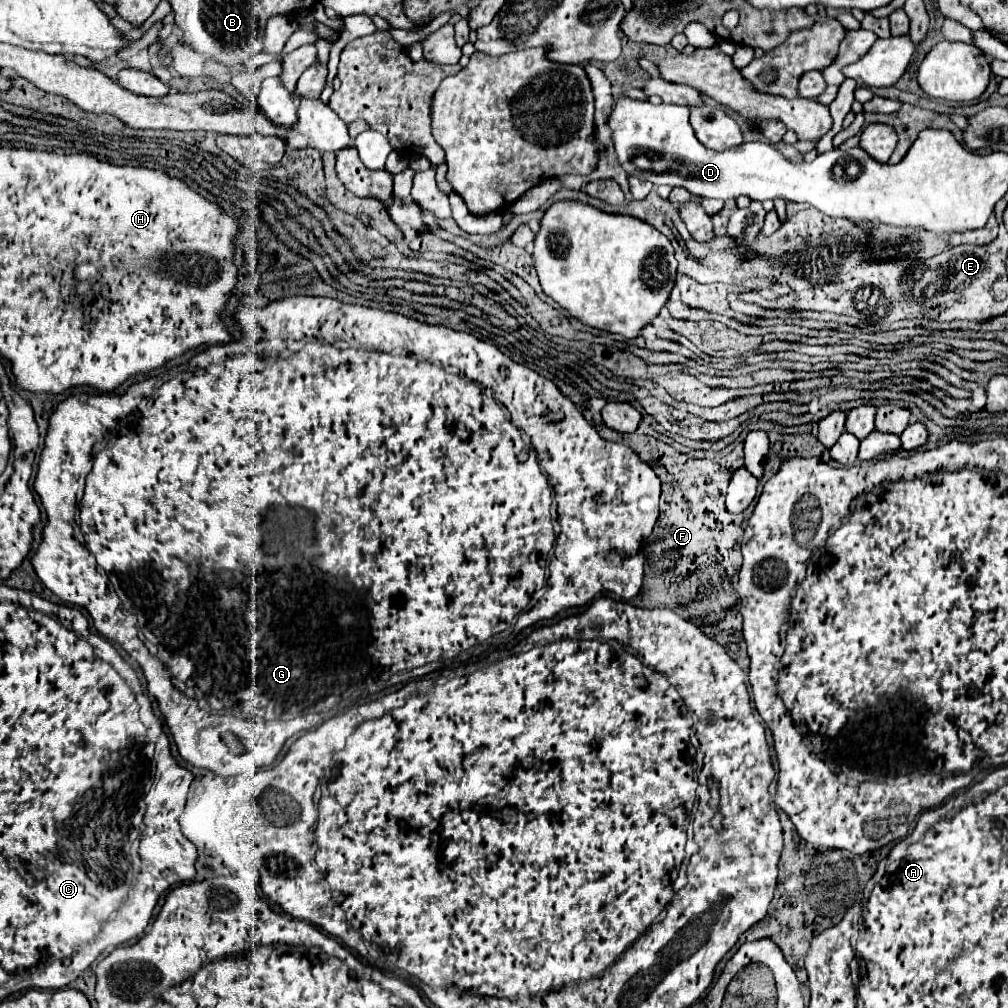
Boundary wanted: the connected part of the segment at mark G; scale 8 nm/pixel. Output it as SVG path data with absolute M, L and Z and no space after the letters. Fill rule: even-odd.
M291 296L291 298L281 298L281 300L277 300L277 302L271 302L271 304L265 306L265 308L255 308L255 306L251 306L251 308L243 308L243 310L239 310L239 312L233 314L233 320L235 320L235 324L241 328L243 334L245 334L245 330L251 330L251 318L253 318L253 324L257 324L263 332L269 334L269 340L275 340L273 348L277 348L277 356L261 356L257 350L249 350L249 354L228 356L225 345L216 344L196 354L190 362L184 366L184 369L186 369L192 364L194 368L200 366L199 368L201 368L201 370L183 370L183 372L177 374L177 368L172 368L159 376L148 378L148 380L145 381L135 382L128 388L128 392L121 396L109 393L108 395L110 396L104 393L89 394L89 392L79 392L79 394L71 394L69 398L65 398L65 400L55 408L55 412L53 412L51 418L49 418L49 430L47 430L47 438L45 438L45 448L43 448L43 452L41 452L41 466L39 466L37 476L35 476L35 482L33 482L33 488L35 488L35 492L41 496L41 504L43 504L43 508L45 508L45 512L47 512L47 518L49 518L49 522L47 522L47 526L45 526L45 530L43 530L43 542L41 542L39 550L35 552L35 556L31 558L31 564L33 564L35 572L37 572L37 576L39 576L42 583L45 584L51 592L55 592L63 602L67 602L67 604L75 602L75 604L87 608L87 612L91 614L91 618L93 618L93 622L95 622L97 632L99 632L101 636L105 636L107 640L119 642L119 644L129 652L129 656L133 656L133 658L139 662L139 666L143 668L143 674L145 674L145 678L147 678L147 690L149 690L149 694L157 700L159 710L161 710L161 714L165 716L165 722L167 722L167 726L169 726L169 730L171 730L171 734L173 734L173 740L177 742L177 748L179 748L179 754L181 754L183 760L187 760L187 762L193 764L193 766L207 768L207 770L211 770L211 772L215 772L215 774L219 774L219 776L227 776L227 774L229 774L229 776L231 776L231 774L237 776L237 774L247 772L247 770L253 770L253 768L257 770L257 768L269 766L269 764L275 762L275 758L279 756L283 744L285 744L293 734L315 728L321 724L319 714L331 714L331 712L335 714L335 712L343 710L343 708L347 706L347 704L343 704L343 700L351 700L353 686L371 686L375 680L383 680L383 678L387 678L387 676L391 676L391 674L397 674L397 672L403 672L403 670L411 670L411 668L417 668L417 666L425 666L425 664L429 664L429 662L439 662L439 660L455 658L459 652L463 652L463 650L467 650L467 648L471 648L471 646L477 646L477 644L485 642L487 638L491 638L491 636L501 634L503 630L507 630L507 628L511 626L511 622L527 608L531 596L545 586L547 554L549 554L551 548L555 546L555 532L553 532L553 524L551 524L551 502L553 502L553 500L551 500L549 482L553 484L553 490L555 490L561 534L559 534L557 546L555 546L555 550L553 550L553 560L551 560L551 564L549 564L547 592L545 592L545 596L533 606L533 610L525 612L523 618L521 618L521 616L517 618L514 626L515 633L519 633L521 630L525 630L527 626L533 626L533 624L541 622L541 620L551 620L551 618L555 618L557 614L561 614L561 612L567 610L567 608L585 606L585 604L589 604L589 602L591 602L597 594L601 594L601 592L613 592L613 594L617 594L617 596L623 598L623 600L631 600L631 598L635 598L635 596L639 594L641 584L643 584L643 564L645 564L645 556L641 554L641 548L643 548L645 540L649 538L649 534L651 534L651 530L653 530L653 526L655 526L655 522L657 522L657 518L659 518L661 482L659 482L657 474L653 472L653 468L651 468L647 462L643 462L629 446L603 440L603 438L597 434L597 430L595 430L595 428L583 418L583 414L575 408L575 404L573 404L569 398L565 398L565 396L559 392L559 388L557 388L551 380L547 380L547 378L539 376L537 372L533 372L533 370L529 370L529 368L525 368L525 366L513 362L513 360L507 358L505 354L501 354L493 344L485 344L485 342L481 342L479 338L475 338L475 336L471 336L471 334L455 332L455 330L445 328L445 326L429 326L429 324L423 324L423 322L417 322L417 320L411 320L411 318L405 318L405 316L395 314L395 312L385 312L385 310L365 308L365 306L353 306L353 304L343 304L343 302L333 300L333 298ZM501 406L509 406L509 410L527 410L527 418L535 418L535 420L531 420L531 422L539 422L541 428L534 428L534 432L536 431L535 433L537 433L537 435L533 433L534 436L531 436L531 444L533 448L537 450L537 454L535 454L535 450L533 450L531 446L527 446L527 436L523 436L523 432L521 432L522 429L517 430L517 426L513 426L511 418L501 410ZM237 412L239 412L241 422L235 422L235 416L233 416L233 414L237 414ZM217 430L221 430L221 438L217 438L217 442L221 442L221 494L189 494L189 492L185 492L185 488L189 490L189 486L193 486L193 482L197 482L199 478L203 478L203 474L195 470L195 466L199 466L197 460L199 460L199 462L209 460L209 458L211 458L211 460L213 460L213 458L217 460L217 456L213 456L213 450L209 450L209 448L213 446L211 440L215 440L215 432L217 432ZM541 468L547 472L549 480L547 480L547 476L543 474ZM75 504L79 504L79 510L81 510L81 532L83 532L85 544L87 544L87 548L89 548L91 552L75 538L75 528L77 528L77 524L79 524ZM97 564L105 570L105 574L111 574L111 582L109 582L109 578L107 578L103 572L97 572ZM119 598L121 598L125 610L121 608ZM137 626L139 626L139 630L143 632L143 636L157 646L157 650L159 650L159 652L157 652L157 658L167 666L167 670L169 670L177 680L181 680L183 684L191 686L191 688L197 692L197 698L205 698L207 702L211 702L211 708L209 710L197 708L197 702L195 702L195 700L189 700L183 692L179 692L179 690L173 686L171 674L165 670L165 666L163 666L159 660L155 660L155 656L149 654L149 650L145 648L145 644L139 640L139 636L137 636ZM226 710L227 713L231 712L238 717L241 716L240 714L248 714L242 715L244 718L248 718L248 720L235 718L235 716L213 714L224 713ZM225 732L233 732L233 734L241 740L241 744L243 744L243 752L241 752L241 754L233 754L233 752L229 750L229 746L223 742L221 736L223 736Z

